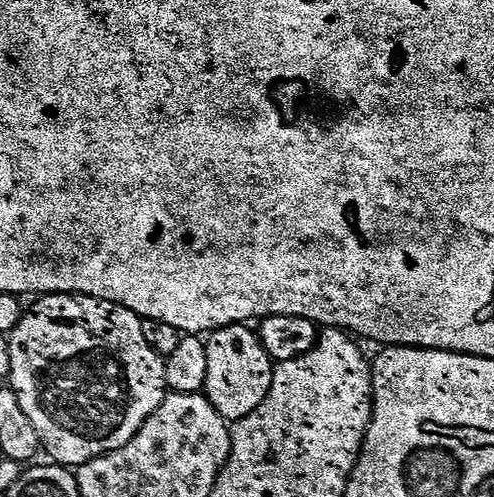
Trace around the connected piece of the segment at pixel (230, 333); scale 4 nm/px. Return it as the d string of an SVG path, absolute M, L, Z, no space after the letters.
M246 324L225 326L213 331L205 339L208 348L208 380L204 393L212 408L216 408L216 412L220 412L220 416L224 416L231 424L260 408L274 379L276 363L264 348L261 337L250 329Z

